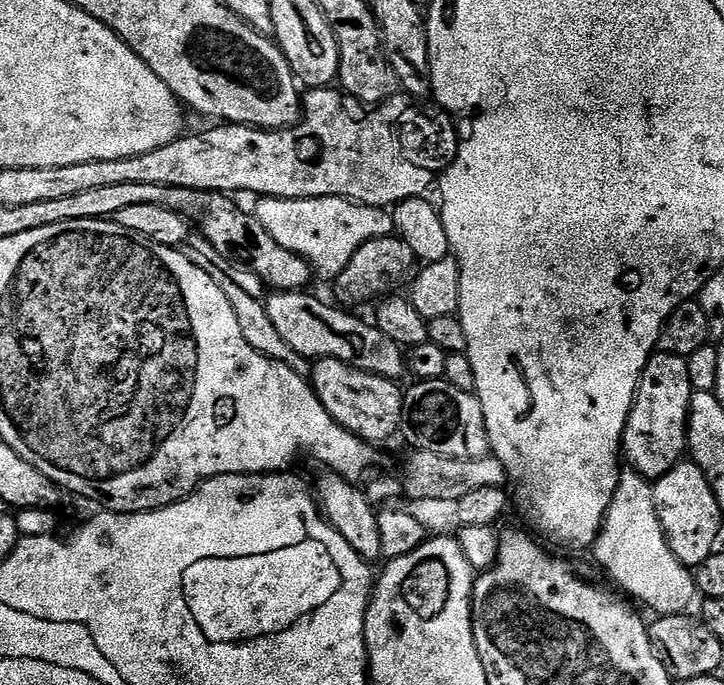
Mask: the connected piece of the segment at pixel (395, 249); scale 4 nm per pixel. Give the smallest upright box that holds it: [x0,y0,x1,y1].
[335,234,422,306]

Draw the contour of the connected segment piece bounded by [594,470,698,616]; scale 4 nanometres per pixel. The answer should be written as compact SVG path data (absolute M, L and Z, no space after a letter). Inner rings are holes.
M621 471L620 485L600 525L594 553L597 562L612 575L613 582L617 584L613 585L621 593L627 594L633 601L641 600L660 616L679 616L691 609L688 607L698 596L698 589L693 573L671 552L656 516L652 489L639 472Z

